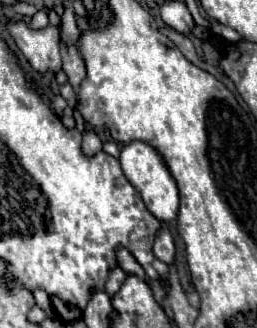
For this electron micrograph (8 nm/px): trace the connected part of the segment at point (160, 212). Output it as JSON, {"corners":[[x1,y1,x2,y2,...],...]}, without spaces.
{"corners":[[129,142,123,150,121,150,121,156,119,156,119,164,121,164,121,170,125,174,125,178,137,188,137,192,141,194,147,210,163,220,163,222,169,222,169,220,175,220,177,218,177,210,179,210,179,192,177,192,177,184,173,180,173,176,169,174,163,158,157,154,155,148,151,148,149,144,145,142]]}

